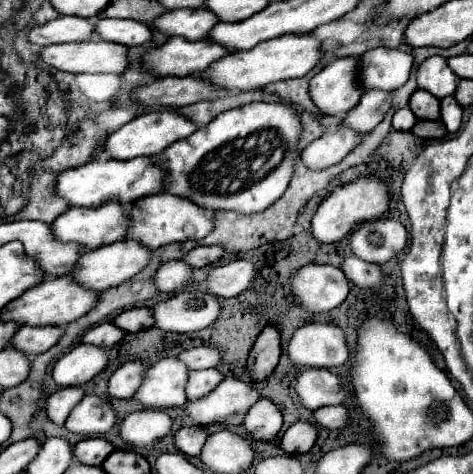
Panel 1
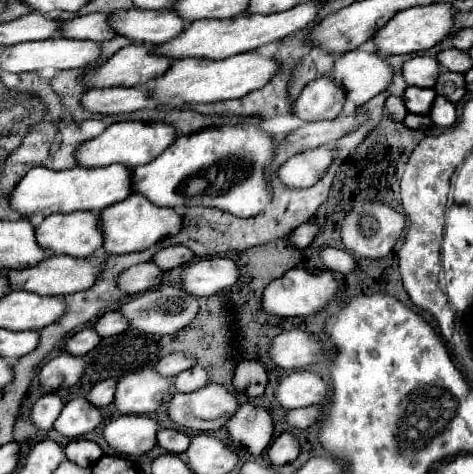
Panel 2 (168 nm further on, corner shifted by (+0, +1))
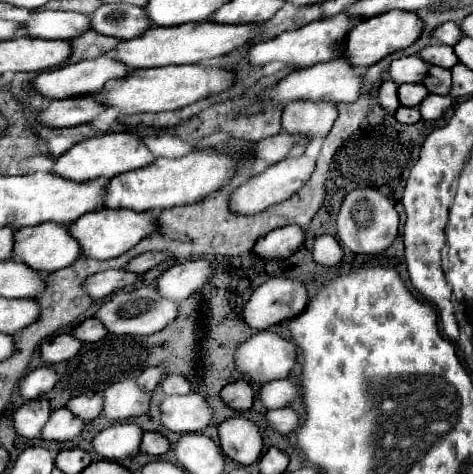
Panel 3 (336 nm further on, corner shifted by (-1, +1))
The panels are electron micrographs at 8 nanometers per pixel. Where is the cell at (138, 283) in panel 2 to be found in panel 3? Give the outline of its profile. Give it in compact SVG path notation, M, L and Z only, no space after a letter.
M104 270L88 276L84 280L84 290L92 300L100 300L136 282L138 282L138 274L128 274L126 270Z

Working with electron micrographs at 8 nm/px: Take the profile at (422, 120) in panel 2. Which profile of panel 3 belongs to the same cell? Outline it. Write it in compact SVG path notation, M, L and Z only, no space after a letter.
M400 106L394 114L394 118L400 122L400 124L416 124L420 120L420 112L418 108L408 108L408 106Z

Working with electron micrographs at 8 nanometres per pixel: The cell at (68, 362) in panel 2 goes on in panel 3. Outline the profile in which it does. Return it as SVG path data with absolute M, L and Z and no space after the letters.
M42 366L26 374L20 382L20 396L24 400L34 400L56 386L56 372L50 366Z

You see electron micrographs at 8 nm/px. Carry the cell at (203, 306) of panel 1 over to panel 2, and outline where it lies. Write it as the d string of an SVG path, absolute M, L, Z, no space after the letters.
M161 286L157 290L149 290L137 298L133 298L131 302L121 306L121 312L129 318L131 326L141 330L141 332L149 332L149 334L175 334L183 328L187 328L193 318L199 314L199 300L191 294L187 294L183 288L175 288L175 286Z

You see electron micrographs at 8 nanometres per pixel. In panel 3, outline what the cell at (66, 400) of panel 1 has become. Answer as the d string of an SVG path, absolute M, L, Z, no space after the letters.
M30 400L14 410L14 430L22 438L38 438L44 422L48 420L50 406L46 400Z

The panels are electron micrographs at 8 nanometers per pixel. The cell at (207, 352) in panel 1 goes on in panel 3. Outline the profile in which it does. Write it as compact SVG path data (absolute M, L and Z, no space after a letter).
M146 368L140 376L138 376L138 386L142 388L142 390L146 390L146 392L152 392L158 384L160 384L160 380L164 378L164 372L162 372L162 368Z

